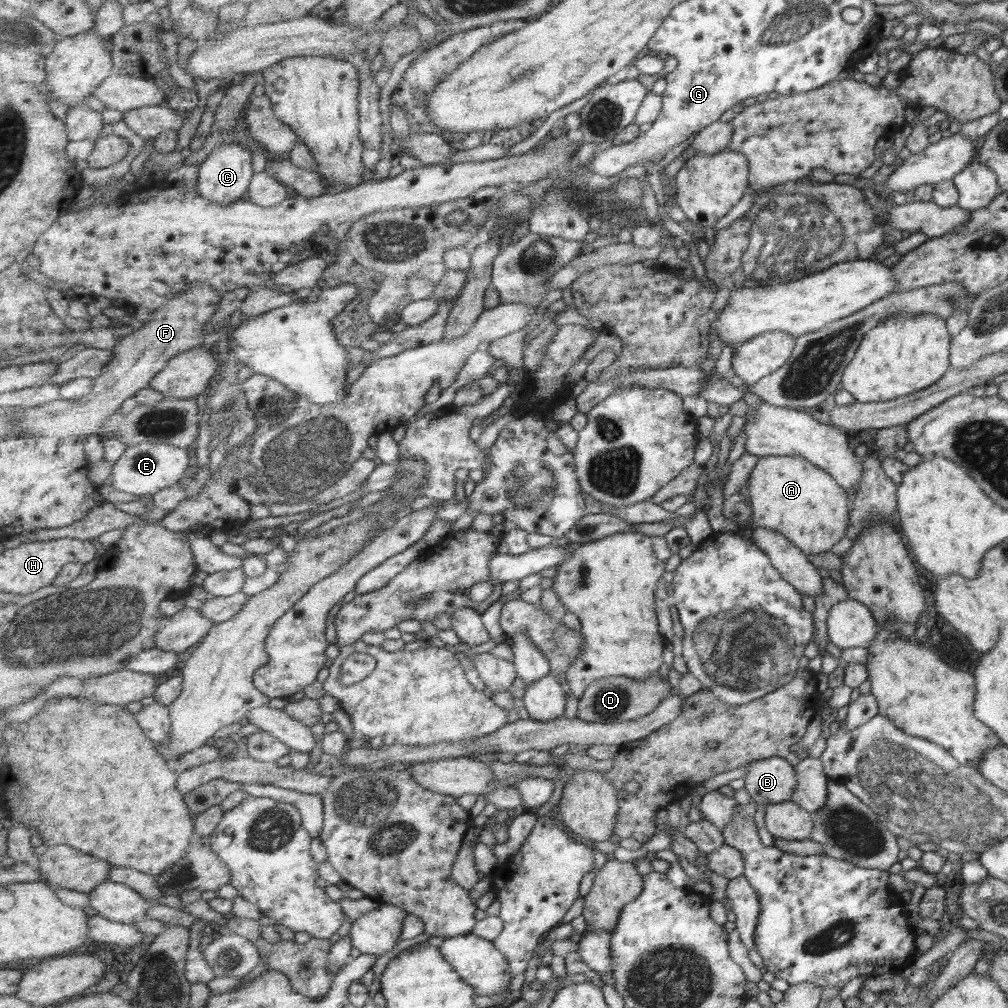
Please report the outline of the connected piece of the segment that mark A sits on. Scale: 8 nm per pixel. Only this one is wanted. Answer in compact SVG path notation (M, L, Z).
M764 456L759 457L755 466L751 469L748 476L748 503L751 505L752 515L749 517L748 522L742 522L739 524L739 528L743 526L751 527L765 527L774 530L784 536L793 546L796 546L803 554L806 555L818 555L819 553L829 551L831 546L835 544L841 536L844 535L844 530L846 529L848 523L848 498L847 492L845 492L829 474L821 469L818 469L814 464L811 464L808 460L805 460L802 456Z

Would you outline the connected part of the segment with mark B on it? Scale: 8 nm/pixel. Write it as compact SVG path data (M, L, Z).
M780 757L755 760L745 765L745 792L756 804L765 806L789 801L796 779L793 766Z

